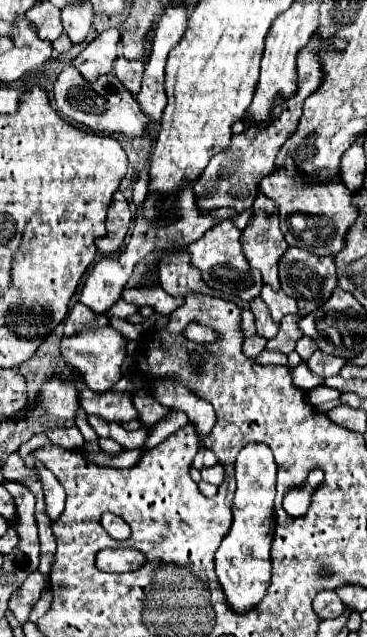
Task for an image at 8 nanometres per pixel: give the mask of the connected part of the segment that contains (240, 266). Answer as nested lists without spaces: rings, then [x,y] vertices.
[[[225,220],[217,224],[215,228],[211,228],[209,232],[205,232],[203,238],[187,246],[187,252],[191,254],[191,264],[201,270],[201,276],[207,282],[207,286],[227,296],[239,296],[243,300],[253,300],[255,296],[259,296],[261,286],[263,286],[261,272],[249,266],[241,248],[241,230],[235,228],[231,220]]]

